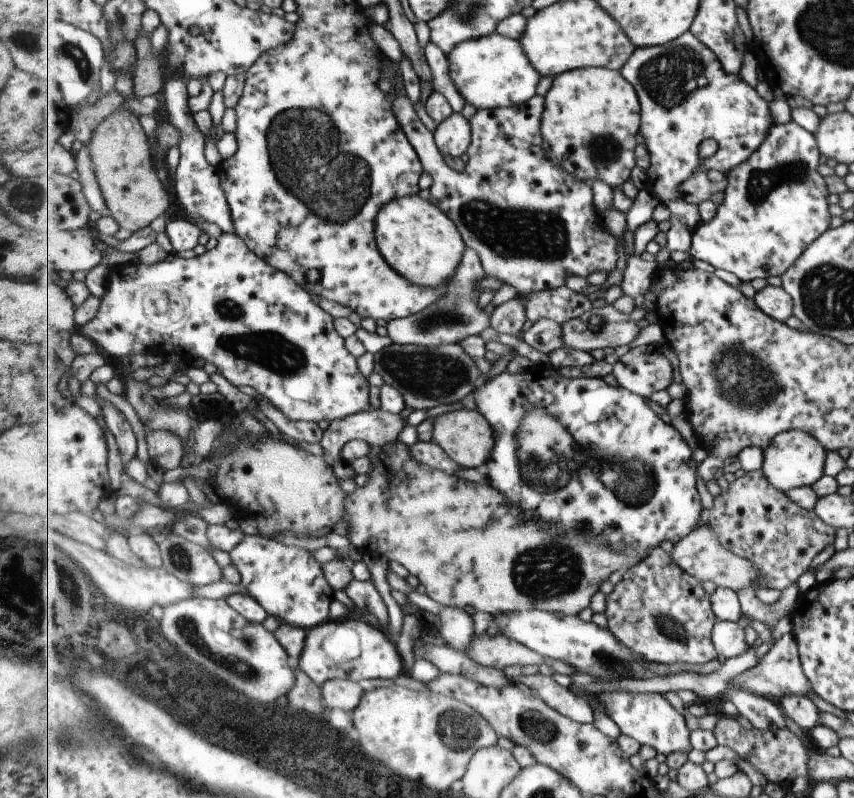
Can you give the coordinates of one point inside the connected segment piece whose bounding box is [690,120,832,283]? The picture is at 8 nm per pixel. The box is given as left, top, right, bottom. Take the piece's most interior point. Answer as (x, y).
(776, 207)

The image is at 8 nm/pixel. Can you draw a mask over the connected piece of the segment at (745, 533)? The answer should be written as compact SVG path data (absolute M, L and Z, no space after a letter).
M764 469L749 471L731 483L729 490L715 498L714 508L704 511L701 526L704 523L714 528L726 548L760 566L762 580L758 588L777 588L784 593L800 582L800 578L810 569L810 562L816 554L820 554L826 546L834 544L834 527L826 524L814 510L806 510L797 501L792 500L786 491L778 490L766 476Z

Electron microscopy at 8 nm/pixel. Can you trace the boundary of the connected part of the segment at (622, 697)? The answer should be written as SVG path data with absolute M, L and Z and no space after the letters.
M602 692L598 695L604 704L606 712L618 722L624 735L630 735L639 740L643 745L653 746L660 754L669 757L676 752L694 749L692 731L686 726L684 714L666 698L664 693L652 692Z

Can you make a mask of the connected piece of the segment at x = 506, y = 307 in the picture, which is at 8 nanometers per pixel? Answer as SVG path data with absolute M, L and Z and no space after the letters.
M514 298L498 306L492 315L494 329L500 333L520 336L526 326L528 308L523 298Z

